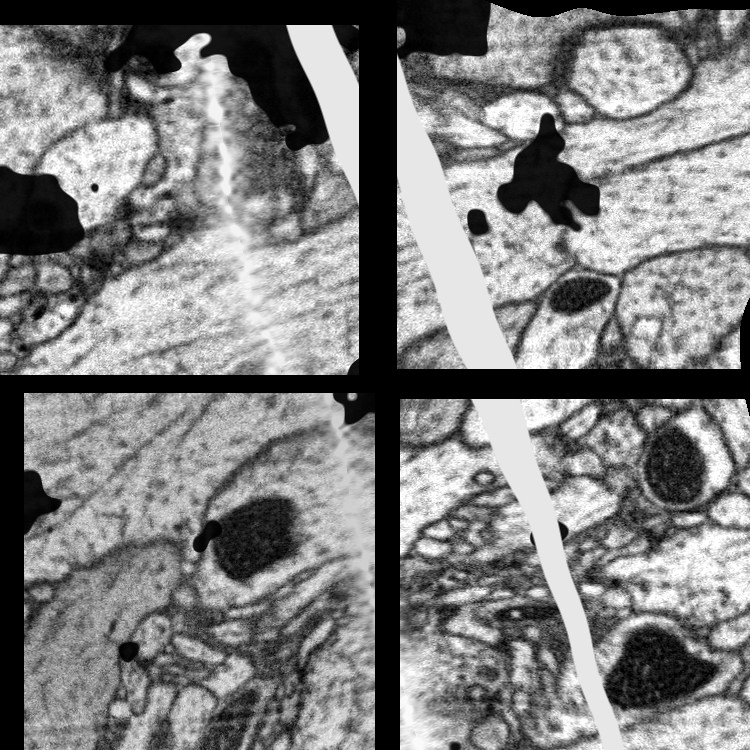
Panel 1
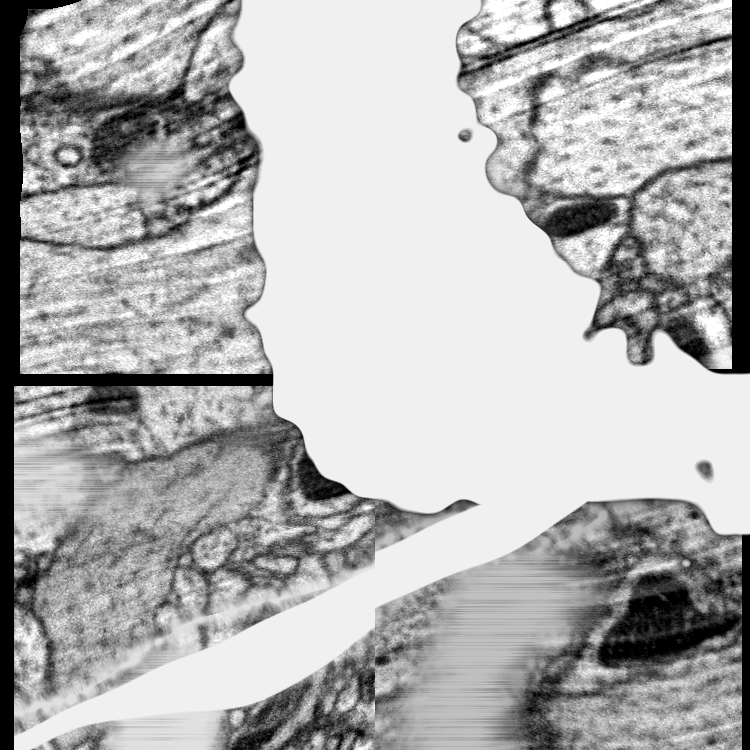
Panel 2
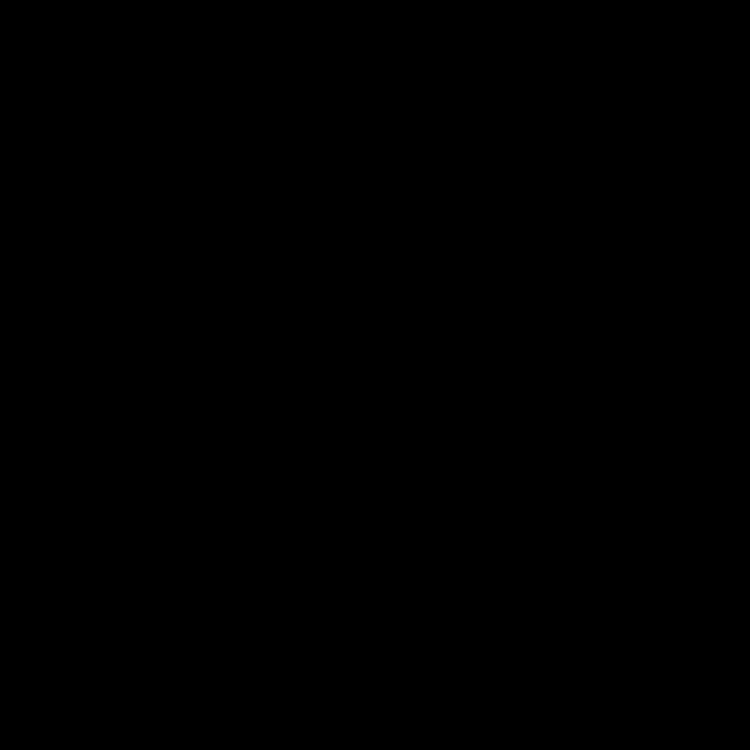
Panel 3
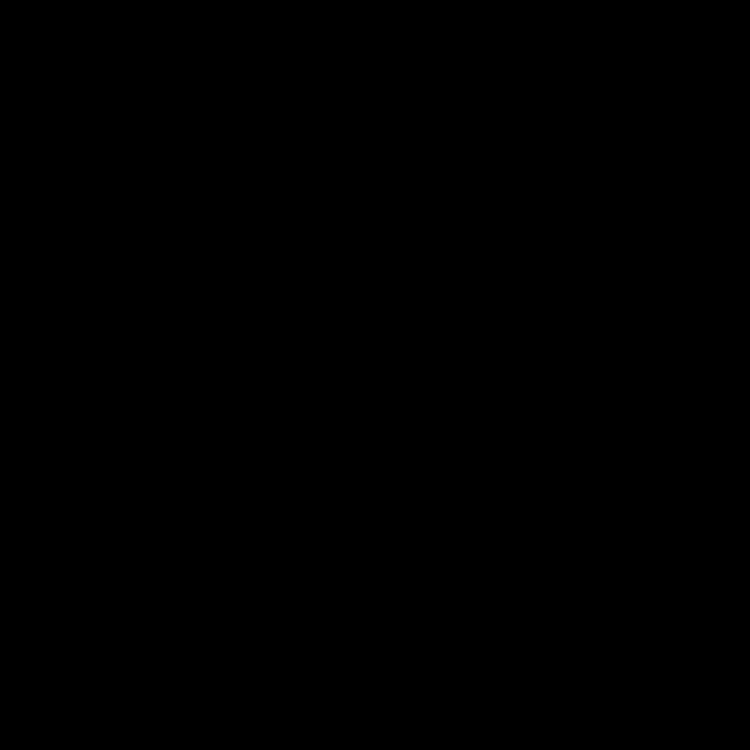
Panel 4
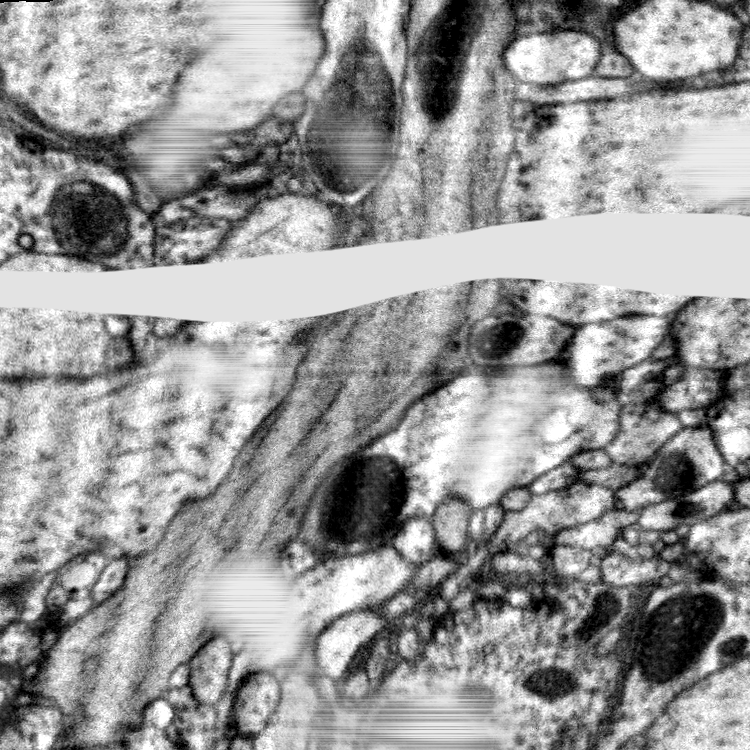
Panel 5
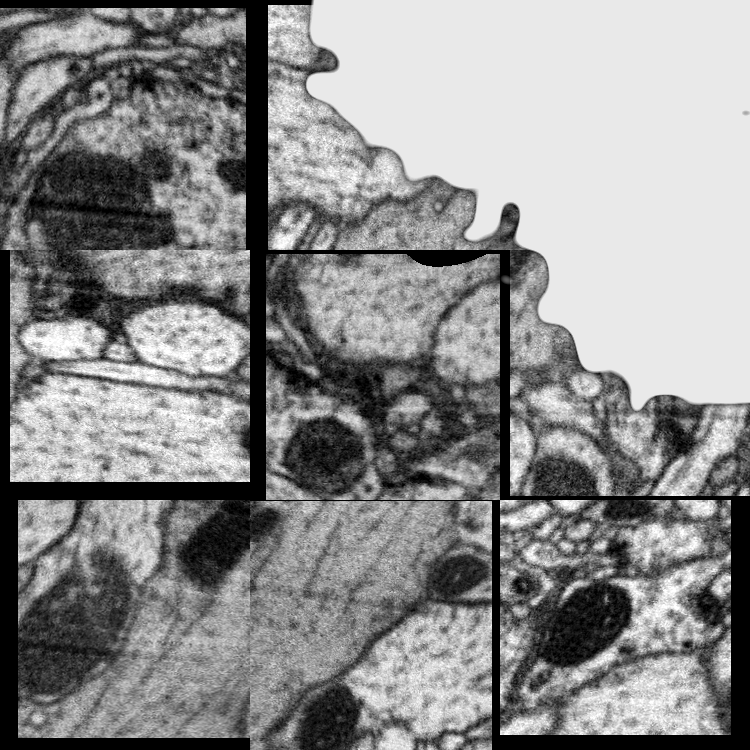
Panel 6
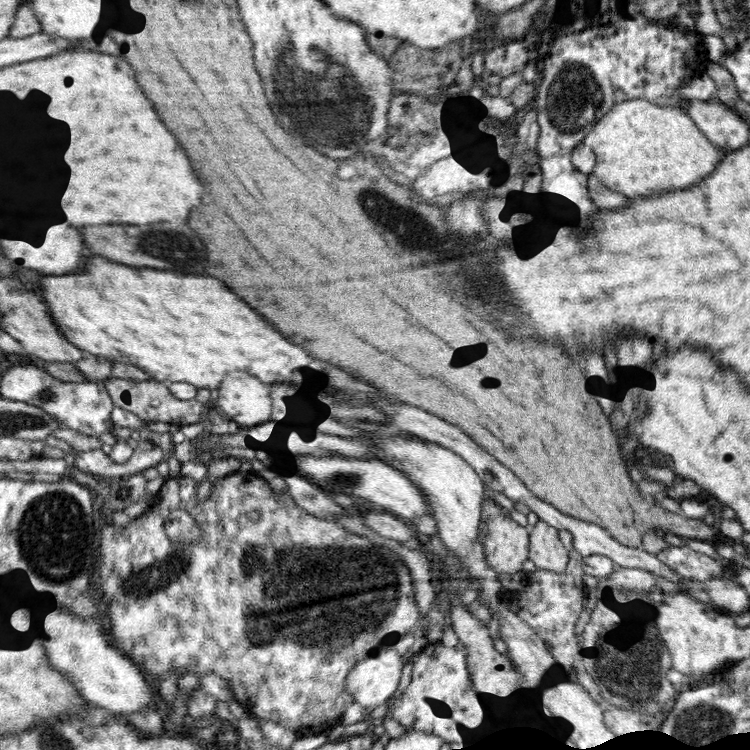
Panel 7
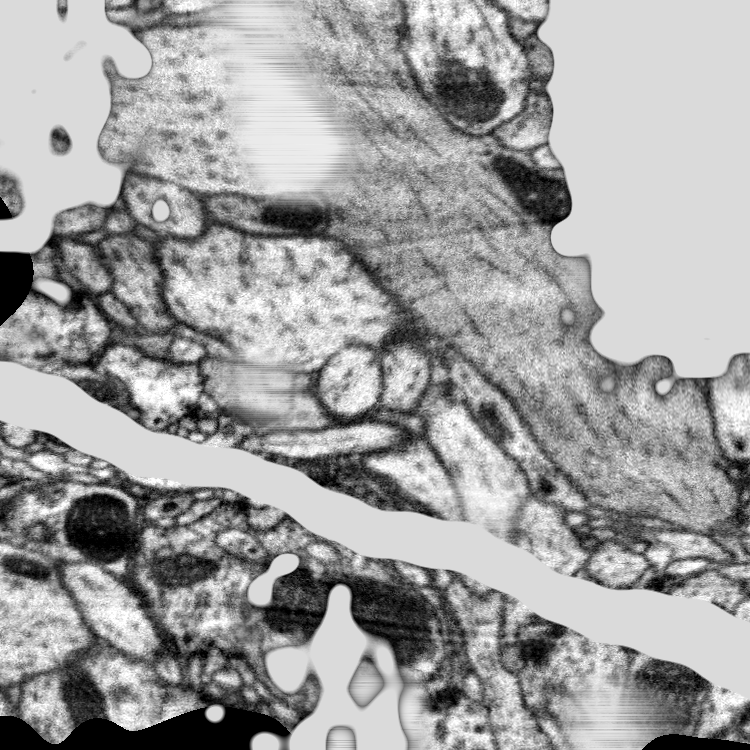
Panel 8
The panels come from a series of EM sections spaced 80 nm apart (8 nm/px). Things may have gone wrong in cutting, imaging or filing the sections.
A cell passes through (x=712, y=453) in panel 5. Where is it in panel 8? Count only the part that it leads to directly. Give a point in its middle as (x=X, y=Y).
(x=164, y=393)

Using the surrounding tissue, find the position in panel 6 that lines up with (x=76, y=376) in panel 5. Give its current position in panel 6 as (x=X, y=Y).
(x=292, y=60)

